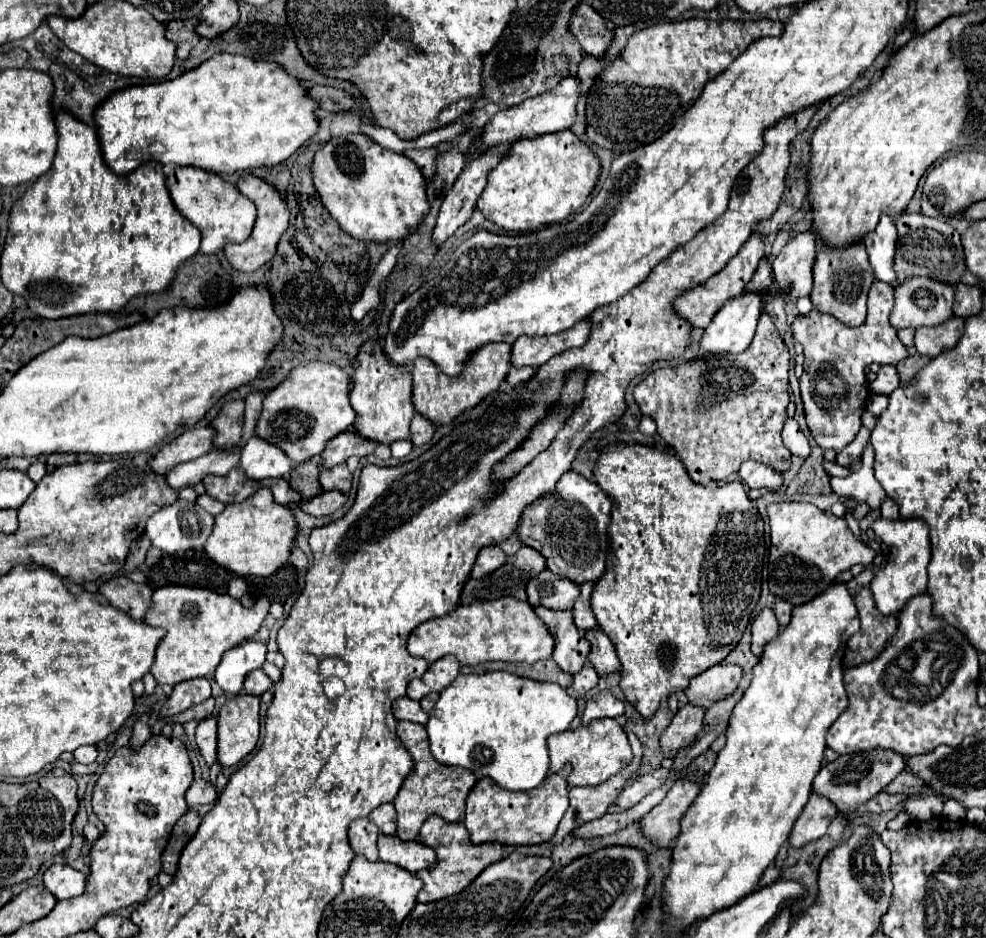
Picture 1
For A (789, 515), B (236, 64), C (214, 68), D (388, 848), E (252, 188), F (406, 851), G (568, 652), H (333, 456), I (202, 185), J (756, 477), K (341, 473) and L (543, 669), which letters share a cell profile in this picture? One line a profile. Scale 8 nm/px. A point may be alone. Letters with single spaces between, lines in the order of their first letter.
A
B C
D F
E
G
H
I
J
K
L

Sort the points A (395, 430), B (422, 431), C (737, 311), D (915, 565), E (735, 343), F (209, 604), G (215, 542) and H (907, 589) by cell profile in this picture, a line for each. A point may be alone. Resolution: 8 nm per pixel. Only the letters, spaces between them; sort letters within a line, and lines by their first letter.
A
B
C E
D H
F
G

